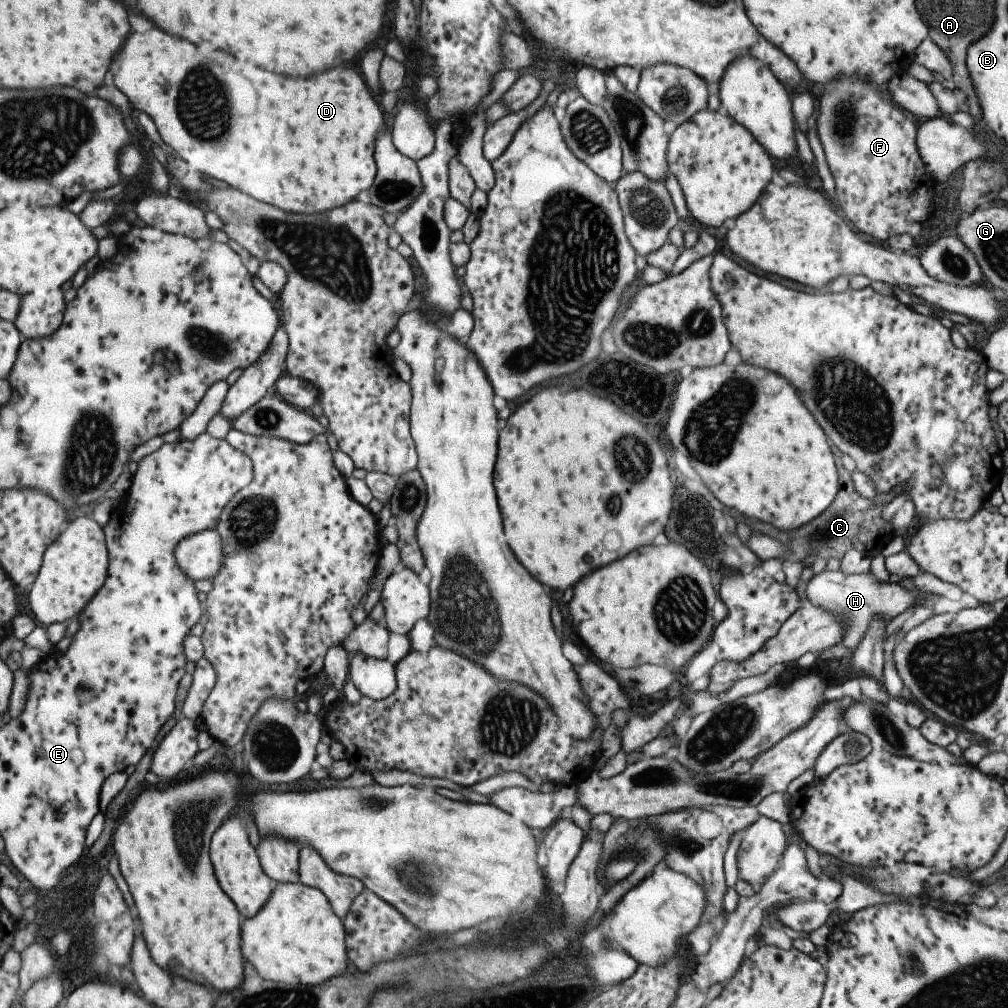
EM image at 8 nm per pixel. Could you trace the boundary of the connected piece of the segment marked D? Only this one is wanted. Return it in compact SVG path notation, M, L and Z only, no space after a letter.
M151 28L145 34L131 34L129 40L125 40L121 52L113 58L113 64L109 66L109 74L115 80L113 82L115 88L127 97L129 104L131 104L130 107L141 111L141 113L144 112L151 118L159 138L173 150L174 155L185 160L188 168L195 168L197 172L201 172L201 175L205 174L213 180L225 182L227 186L239 190L242 194L247 194L258 202L269 204L284 212L315 215L339 208L339 206L355 200L359 193L369 190L373 184L373 178L377 174L377 166L373 162L373 148L379 126L383 122L384 112L379 110L375 100L369 96L361 76L353 68L337 66L327 72L317 72L315 76L307 76L303 80L301 78L285 78L285 76L277 76L273 72L263 72L257 66L251 66L251 64L237 60L237 58L233 58L225 52L219 52L219 50L211 52L211 54L209 52L199 54L199 50L193 44L189 44L187 40L169 36L169 34L161 32L159 28Z

